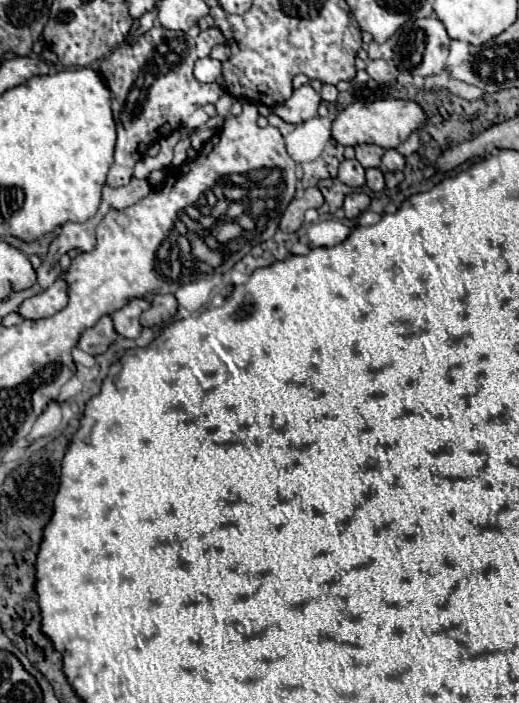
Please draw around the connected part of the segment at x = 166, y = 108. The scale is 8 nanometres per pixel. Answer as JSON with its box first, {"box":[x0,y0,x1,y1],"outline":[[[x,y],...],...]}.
{"box":[100,25,224,187],"outline":[[[156,25],[144,33],[136,45],[126,41],[102,59],[100,73],[112,91],[112,111],[118,131],[114,165],[106,181],[110,187],[128,185],[134,165],[146,157],[152,143],[182,127],[196,109],[206,103],[216,103],[222,97],[224,89],[218,83],[204,85],[192,75],[196,59],[206,57],[216,43],[224,43],[218,29],[206,29],[194,39],[184,31],[172,31]]]}

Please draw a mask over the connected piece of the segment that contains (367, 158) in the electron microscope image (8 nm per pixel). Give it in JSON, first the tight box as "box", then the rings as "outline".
{"box":[356,145,384,167],"outline":[[[356,145],[356,159],[362,167],[378,167],[384,155],[384,149],[378,145]]]}

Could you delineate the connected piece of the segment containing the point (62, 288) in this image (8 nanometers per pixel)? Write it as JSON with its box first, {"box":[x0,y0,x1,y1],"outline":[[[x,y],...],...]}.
{"box":[20,279,68,319],"outline":[[[56,279],[52,287],[48,287],[44,293],[38,293],[30,299],[26,299],[20,305],[20,315],[24,319],[42,319],[52,317],[60,309],[64,309],[68,303],[68,285],[64,279]]]}

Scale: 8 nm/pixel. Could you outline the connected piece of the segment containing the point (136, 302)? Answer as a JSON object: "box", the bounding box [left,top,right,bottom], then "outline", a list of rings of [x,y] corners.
{"box":[110,299,150,339],"outline":[[[132,299],[126,307],[122,307],[120,311],[114,311],[110,317],[114,321],[114,329],[118,335],[128,337],[128,339],[136,339],[142,331],[140,325],[140,315],[142,311],[146,311],[150,307],[148,299]]]}

